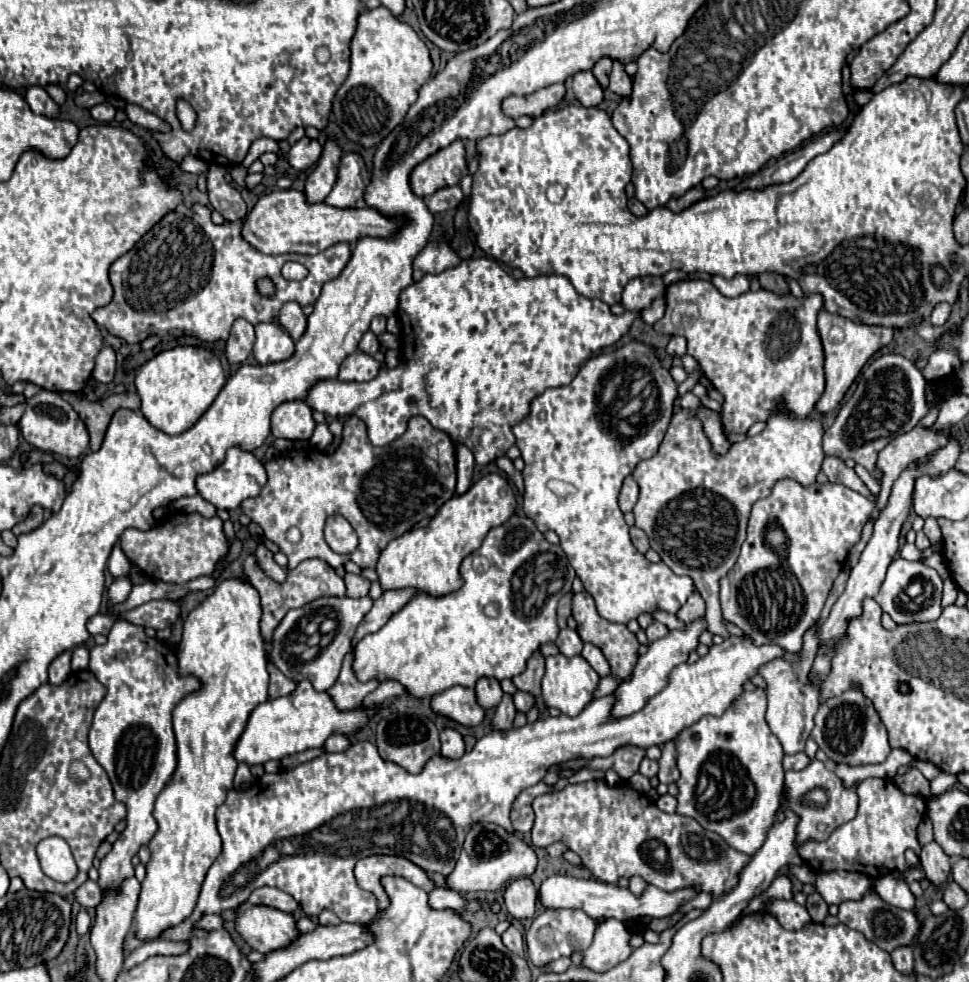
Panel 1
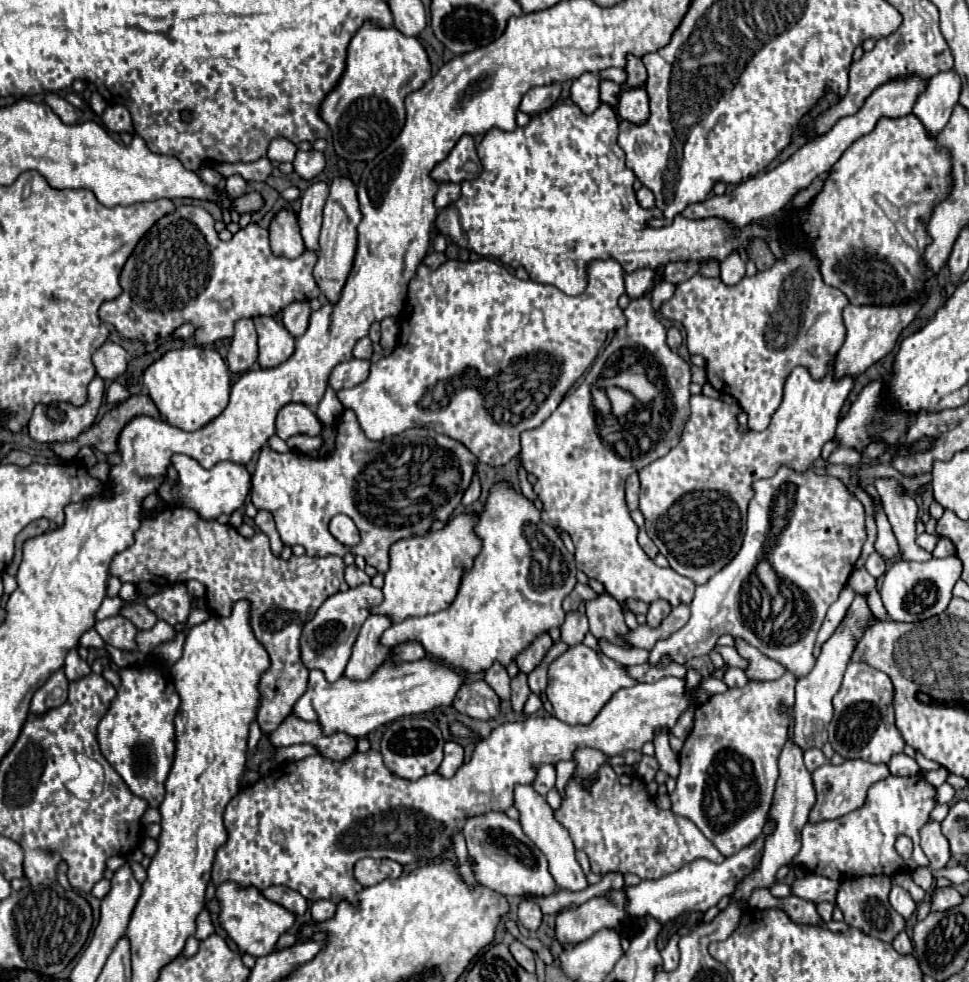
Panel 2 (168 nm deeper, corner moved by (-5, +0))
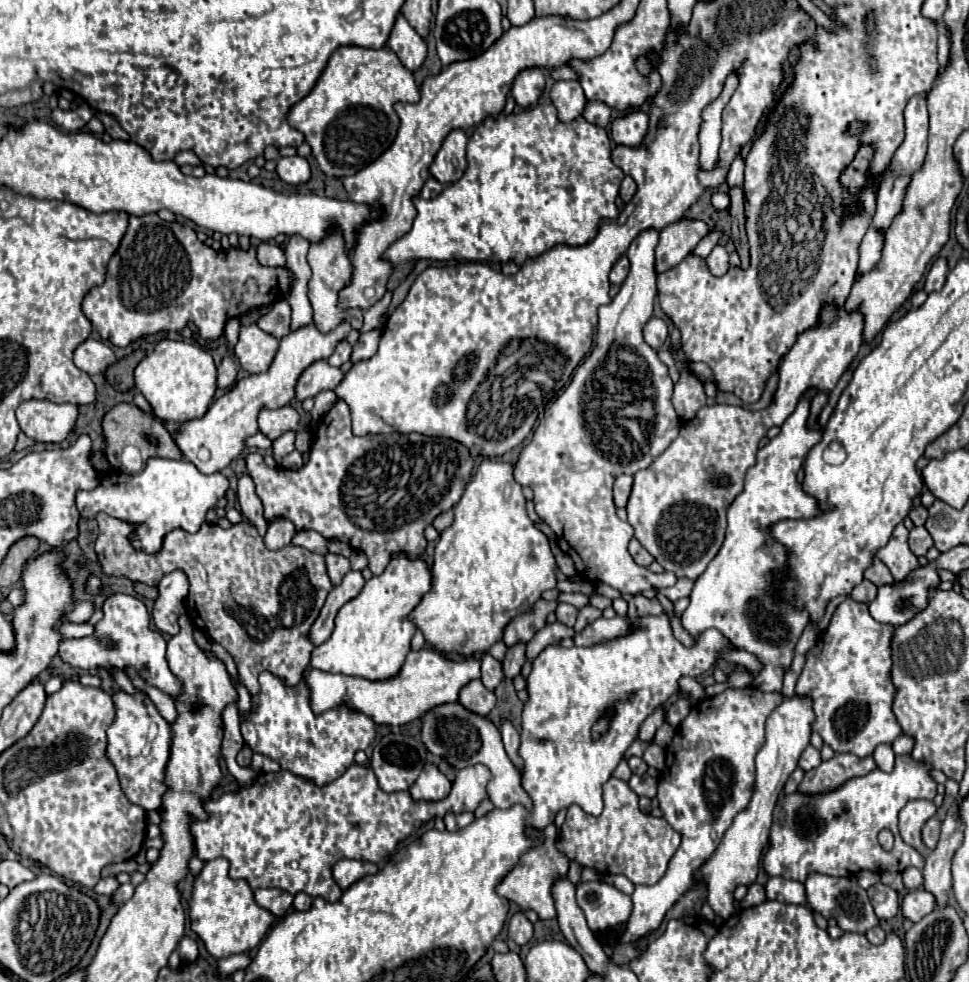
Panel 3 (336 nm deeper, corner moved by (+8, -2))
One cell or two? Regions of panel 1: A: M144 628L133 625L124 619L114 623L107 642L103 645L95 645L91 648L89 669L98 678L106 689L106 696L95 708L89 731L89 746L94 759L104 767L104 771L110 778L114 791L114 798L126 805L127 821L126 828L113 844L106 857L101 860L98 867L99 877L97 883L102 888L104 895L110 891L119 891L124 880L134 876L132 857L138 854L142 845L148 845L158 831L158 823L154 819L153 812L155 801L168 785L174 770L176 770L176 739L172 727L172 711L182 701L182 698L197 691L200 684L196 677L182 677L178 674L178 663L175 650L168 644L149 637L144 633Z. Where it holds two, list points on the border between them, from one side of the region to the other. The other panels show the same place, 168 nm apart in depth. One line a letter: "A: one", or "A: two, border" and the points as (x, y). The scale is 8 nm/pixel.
A: one

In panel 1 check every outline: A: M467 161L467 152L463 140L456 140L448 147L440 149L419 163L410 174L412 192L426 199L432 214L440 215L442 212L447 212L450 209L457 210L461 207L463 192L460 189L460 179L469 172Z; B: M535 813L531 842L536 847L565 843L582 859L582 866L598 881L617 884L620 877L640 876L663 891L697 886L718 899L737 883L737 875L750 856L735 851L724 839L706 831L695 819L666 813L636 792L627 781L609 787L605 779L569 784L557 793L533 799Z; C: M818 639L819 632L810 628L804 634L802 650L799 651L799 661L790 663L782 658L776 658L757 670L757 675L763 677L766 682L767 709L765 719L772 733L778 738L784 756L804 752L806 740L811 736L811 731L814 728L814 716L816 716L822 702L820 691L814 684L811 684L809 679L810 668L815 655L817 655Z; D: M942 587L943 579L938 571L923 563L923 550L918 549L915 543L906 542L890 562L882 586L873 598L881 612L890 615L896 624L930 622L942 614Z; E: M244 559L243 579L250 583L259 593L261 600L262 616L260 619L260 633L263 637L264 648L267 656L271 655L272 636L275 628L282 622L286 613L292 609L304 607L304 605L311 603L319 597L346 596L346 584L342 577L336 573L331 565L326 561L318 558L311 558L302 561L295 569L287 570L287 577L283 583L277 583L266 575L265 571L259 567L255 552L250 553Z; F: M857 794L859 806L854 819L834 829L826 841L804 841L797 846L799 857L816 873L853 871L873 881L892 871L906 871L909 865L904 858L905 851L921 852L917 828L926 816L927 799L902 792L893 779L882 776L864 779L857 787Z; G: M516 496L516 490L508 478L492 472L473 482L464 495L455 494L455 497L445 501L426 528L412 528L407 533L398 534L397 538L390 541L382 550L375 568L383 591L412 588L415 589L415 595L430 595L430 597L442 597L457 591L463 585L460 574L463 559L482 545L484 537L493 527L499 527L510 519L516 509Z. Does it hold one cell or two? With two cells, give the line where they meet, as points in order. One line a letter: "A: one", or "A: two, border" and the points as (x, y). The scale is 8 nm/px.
A: two, border (459, 184), (438, 188), (426, 199)
B: one
C: one
D: two, border (898, 556), (907, 560), (922, 559)
E: one
F: one
G: one

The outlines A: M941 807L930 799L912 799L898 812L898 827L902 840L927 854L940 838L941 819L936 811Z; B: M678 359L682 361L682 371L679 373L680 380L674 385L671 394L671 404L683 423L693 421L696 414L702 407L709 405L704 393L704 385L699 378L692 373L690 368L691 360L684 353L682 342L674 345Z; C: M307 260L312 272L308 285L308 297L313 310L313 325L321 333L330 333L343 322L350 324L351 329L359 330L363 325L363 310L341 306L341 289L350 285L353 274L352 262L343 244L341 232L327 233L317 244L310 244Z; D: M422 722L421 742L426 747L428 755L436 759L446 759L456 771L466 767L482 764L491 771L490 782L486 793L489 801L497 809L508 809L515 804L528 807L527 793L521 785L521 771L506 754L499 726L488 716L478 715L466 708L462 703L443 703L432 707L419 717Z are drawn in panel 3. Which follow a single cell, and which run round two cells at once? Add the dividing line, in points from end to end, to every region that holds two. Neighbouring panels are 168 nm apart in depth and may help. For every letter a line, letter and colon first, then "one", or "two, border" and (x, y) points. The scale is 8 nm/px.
A: two, border (937, 817), (932, 816), (922, 826), (920, 831), (922, 843), (928, 850)
B: one
C: one
D: one

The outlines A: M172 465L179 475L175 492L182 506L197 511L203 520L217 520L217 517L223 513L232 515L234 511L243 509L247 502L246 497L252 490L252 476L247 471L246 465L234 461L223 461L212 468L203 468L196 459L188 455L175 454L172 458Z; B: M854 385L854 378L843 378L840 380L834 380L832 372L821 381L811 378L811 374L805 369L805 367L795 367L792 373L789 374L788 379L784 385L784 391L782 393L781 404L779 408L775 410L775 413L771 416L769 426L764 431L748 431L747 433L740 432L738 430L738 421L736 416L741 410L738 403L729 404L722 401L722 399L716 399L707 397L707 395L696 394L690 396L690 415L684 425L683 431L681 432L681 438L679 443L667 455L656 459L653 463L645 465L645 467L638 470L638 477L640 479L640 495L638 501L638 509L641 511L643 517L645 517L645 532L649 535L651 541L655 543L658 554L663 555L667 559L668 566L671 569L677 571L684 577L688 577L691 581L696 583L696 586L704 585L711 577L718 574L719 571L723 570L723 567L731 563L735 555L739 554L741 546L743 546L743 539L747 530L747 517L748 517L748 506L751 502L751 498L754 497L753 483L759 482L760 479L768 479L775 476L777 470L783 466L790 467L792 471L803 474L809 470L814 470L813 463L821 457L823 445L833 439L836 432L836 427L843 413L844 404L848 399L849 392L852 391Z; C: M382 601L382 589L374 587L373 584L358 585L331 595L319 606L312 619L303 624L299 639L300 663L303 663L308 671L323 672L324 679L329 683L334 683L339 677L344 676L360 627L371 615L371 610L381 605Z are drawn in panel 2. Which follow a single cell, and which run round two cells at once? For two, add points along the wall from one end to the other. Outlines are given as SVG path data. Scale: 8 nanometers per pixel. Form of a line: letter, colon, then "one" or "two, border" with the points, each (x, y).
A: one
B: one
C: one

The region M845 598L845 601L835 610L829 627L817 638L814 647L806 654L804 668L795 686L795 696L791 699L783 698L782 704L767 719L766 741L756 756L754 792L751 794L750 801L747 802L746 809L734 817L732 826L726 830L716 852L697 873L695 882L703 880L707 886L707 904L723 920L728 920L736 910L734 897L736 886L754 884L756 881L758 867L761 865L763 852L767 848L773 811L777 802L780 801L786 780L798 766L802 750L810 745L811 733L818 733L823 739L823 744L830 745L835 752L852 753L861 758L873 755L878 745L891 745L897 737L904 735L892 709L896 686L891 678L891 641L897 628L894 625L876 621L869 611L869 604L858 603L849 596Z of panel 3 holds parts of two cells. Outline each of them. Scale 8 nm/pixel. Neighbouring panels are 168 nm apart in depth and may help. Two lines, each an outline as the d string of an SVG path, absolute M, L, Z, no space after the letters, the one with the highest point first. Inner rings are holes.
M849 596L845 598L835 610L829 627L806 654L804 668L795 686L795 696L811 698L815 716L812 730L822 737L823 744L830 745L837 753L852 753L863 758L873 755L878 745L891 745L897 737L904 735L892 709L896 686L891 678L891 641L897 628L876 621L869 611L869 604L858 603Z
M793 696L791 699L783 698L782 704L767 719L766 741L756 756L754 792L751 794L751 799L747 802L746 809L740 811L734 817L732 826L726 830L720 845L716 848L716 852L701 867L695 879L695 882L705 881L707 904L723 920L728 920L736 910L734 897L736 886L754 884L756 881L758 867L761 865L763 852L767 848L773 811L777 802L780 801L780 795L782 795L786 780L790 778L790 775L798 766L802 750L810 745L814 720L811 698L800 698L798 696Z

